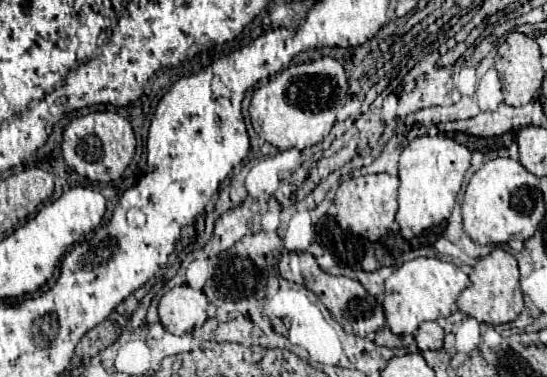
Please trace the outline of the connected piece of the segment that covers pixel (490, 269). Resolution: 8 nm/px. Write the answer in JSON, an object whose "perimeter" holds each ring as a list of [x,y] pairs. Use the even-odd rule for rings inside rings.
{"perimeter":[[[494,246],[494,250],[488,256],[476,258],[470,274],[472,284],[458,296],[456,306],[460,312],[476,318],[478,322],[488,322],[488,324],[512,322],[524,308],[518,278],[520,274],[518,274],[516,258],[510,252],[502,250],[500,246]]]}

